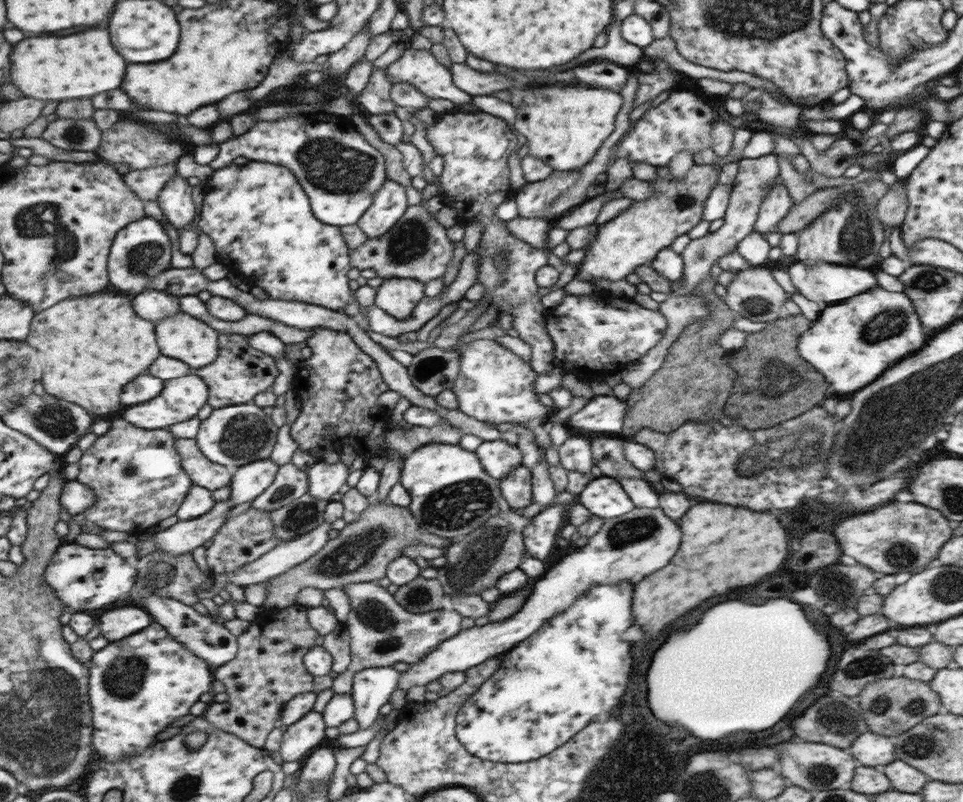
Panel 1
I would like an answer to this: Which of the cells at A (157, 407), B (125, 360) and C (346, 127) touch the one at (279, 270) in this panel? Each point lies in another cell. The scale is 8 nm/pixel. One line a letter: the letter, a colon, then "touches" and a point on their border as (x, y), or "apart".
A: apart
B: apart
C: touches (302, 189)

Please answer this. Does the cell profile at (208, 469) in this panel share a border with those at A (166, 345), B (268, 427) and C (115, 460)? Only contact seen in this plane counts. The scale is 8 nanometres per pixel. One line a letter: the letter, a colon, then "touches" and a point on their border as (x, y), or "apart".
A: apart
B: touches (210, 458)
C: touches (181, 462)

